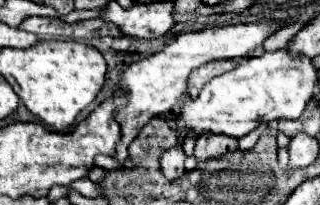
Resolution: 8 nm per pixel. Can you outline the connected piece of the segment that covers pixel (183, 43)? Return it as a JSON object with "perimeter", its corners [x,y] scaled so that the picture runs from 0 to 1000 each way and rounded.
{"perimeter":[[[809,98],[784,117],[728,117],[691,137],[634,137],[616,156],[572,156],[534,215],[522,215],[503,254],[472,263],[453,293],[416,302],[378,371],[378,439],[403,449],[397,527],[366,537],[366,595],[378,615],[378,693],[366,702],[359,771],[372,790],[397,780],[397,712],[434,654],[434,634],[478,576],[503,566],[547,527],[559,488],[584,468],[584,380],[628,312],[697,283],[772,283],[784,254],[816,244],[822,205],[884,137],[878,107],[859,98]]]}

